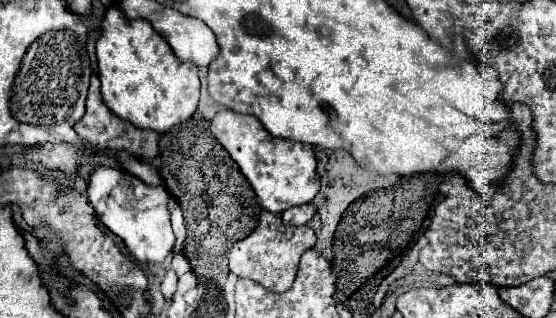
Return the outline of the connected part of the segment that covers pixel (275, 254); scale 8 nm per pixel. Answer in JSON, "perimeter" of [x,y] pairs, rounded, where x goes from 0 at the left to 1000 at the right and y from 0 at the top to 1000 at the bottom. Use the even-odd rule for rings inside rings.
{"perimeter":[[[473,664],[462,720],[441,745],[437,758],[426,758],[415,783],[412,783],[412,852],[423,858],[426,871],[444,871],[455,877],[462,890],[469,890],[477,909],[491,915],[491,921],[509,921],[523,903],[531,865],[534,865],[534,833],[538,814],[549,789],[563,783],[570,745],[567,726],[556,720],[552,708],[545,714],[513,714],[505,708],[505,695],[498,695],[502,682]]]}

